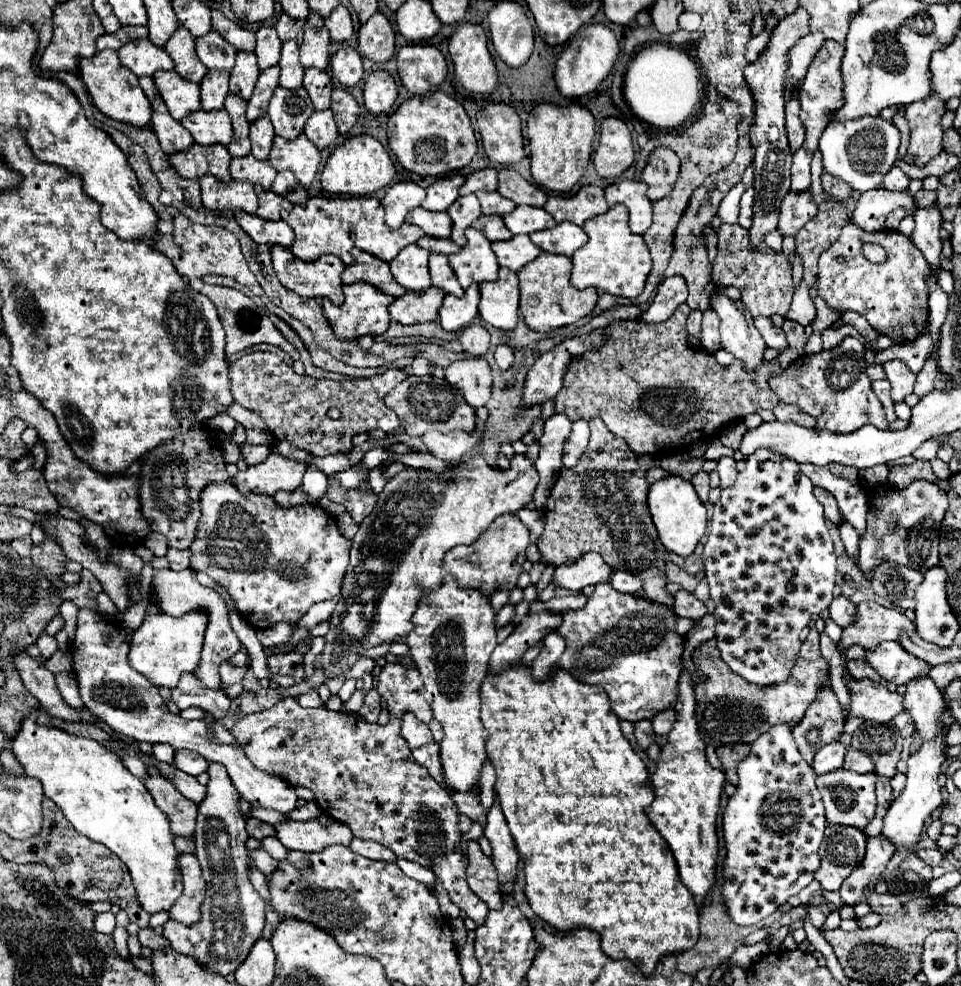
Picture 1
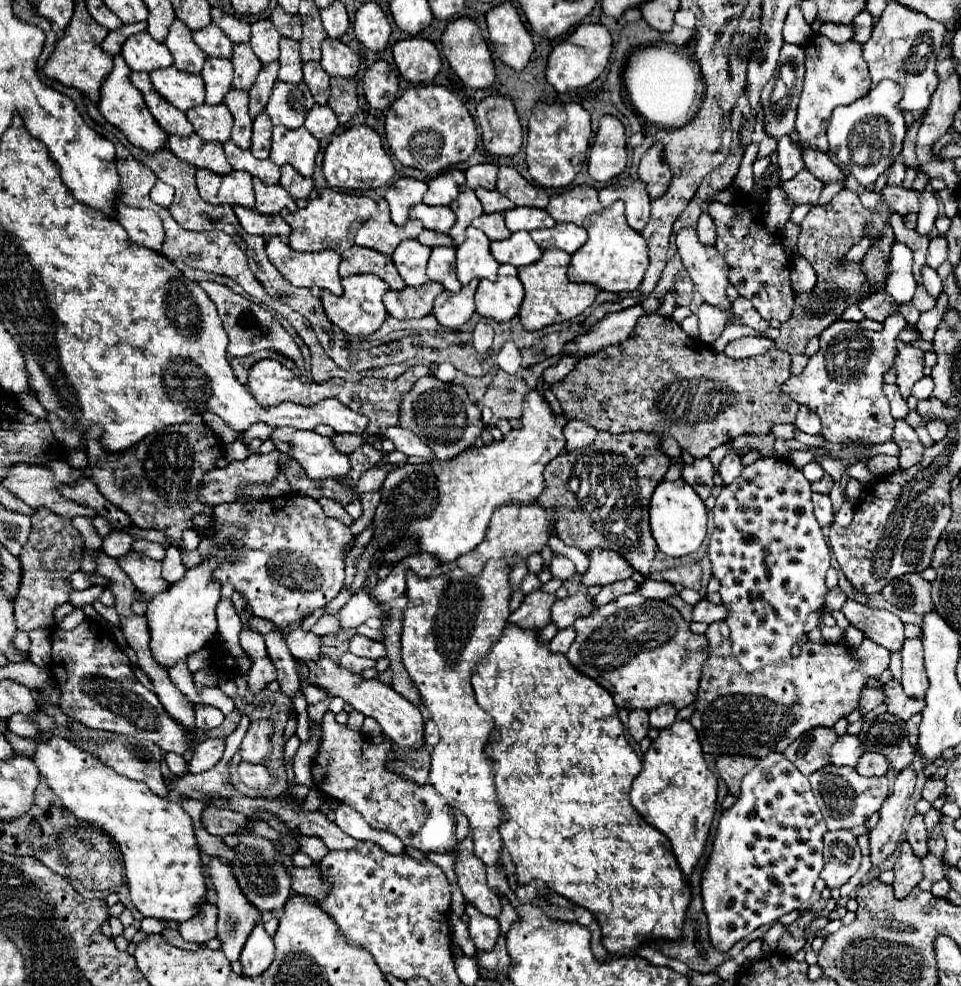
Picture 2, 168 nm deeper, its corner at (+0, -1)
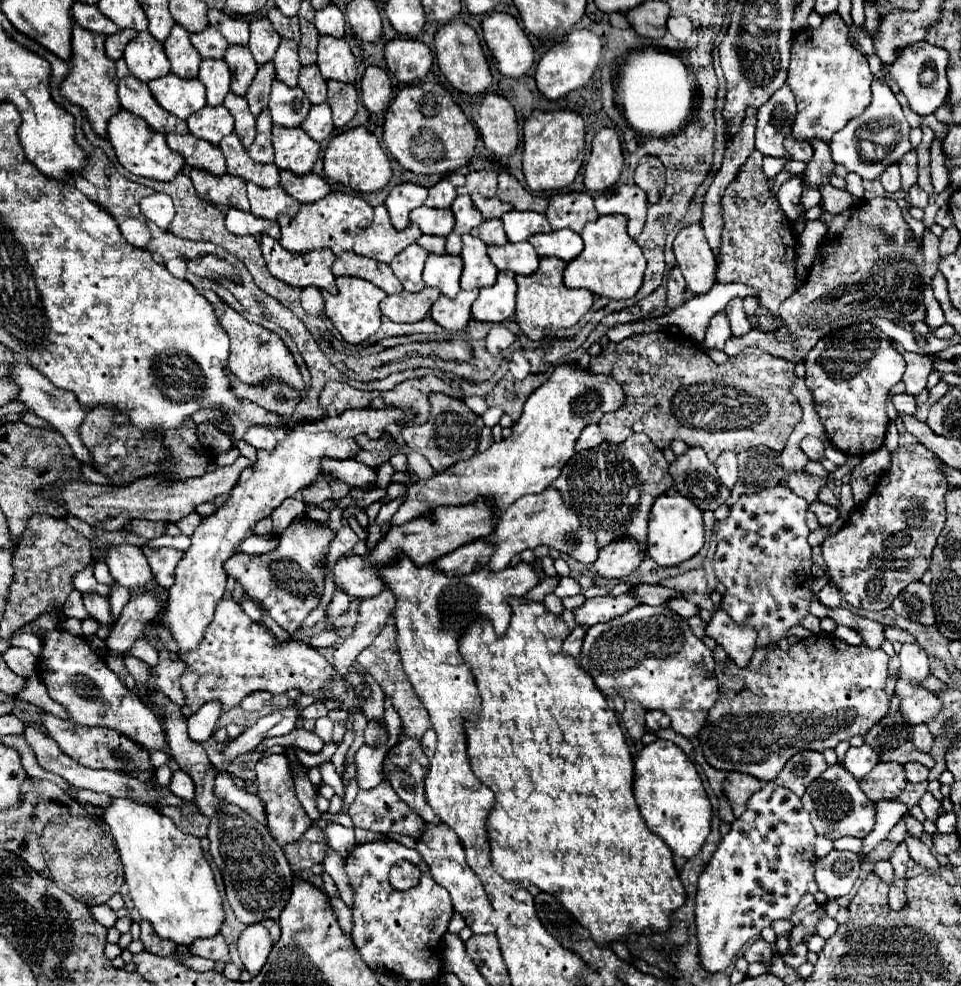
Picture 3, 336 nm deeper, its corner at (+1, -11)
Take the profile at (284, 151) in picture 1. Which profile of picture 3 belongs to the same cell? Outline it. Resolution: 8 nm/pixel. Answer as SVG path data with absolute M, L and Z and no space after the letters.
M300 127L272 129L272 143L274 143L274 163L278 169L288 169L294 175L310 173L316 159L320 145L312 141Z

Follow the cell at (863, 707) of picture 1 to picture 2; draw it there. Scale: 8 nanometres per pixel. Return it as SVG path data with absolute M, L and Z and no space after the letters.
M891 679L887 685L885 685L885 693L887 693L887 711L897 715L899 719L907 721L911 715L915 713L921 713L925 709L925 699L909 699L909 695L905 695L903 687L899 681Z

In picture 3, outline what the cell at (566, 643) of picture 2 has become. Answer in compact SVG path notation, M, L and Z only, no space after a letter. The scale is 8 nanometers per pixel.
M576 627L576 629L564 639L564 643L562 643L562 653L576 659L576 657L580 655L580 645L582 645L584 633L586 633L584 627Z

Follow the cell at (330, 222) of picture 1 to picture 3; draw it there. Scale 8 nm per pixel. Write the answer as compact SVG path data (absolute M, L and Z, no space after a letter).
M328 193L320 201L300 205L296 217L280 215L278 223L282 229L280 245L290 253L310 253L316 249L332 249L334 255L342 251L350 251L354 245L354 237L370 225L374 217L374 209L360 197L348 193Z

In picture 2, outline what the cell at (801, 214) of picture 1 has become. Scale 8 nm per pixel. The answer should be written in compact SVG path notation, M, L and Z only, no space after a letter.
M799 171L793 179L783 183L783 189L787 191L789 199L793 199L797 205L801 203L811 203L815 205L821 189L825 187L825 183L821 183L821 179L817 179L815 175L809 175L809 171Z

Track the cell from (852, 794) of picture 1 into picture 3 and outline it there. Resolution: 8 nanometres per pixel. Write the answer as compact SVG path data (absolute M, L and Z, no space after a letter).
M842 765L828 767L816 781L812 781L802 797L802 803L812 817L816 833L832 841L848 835L866 837L876 823L876 803L864 795L858 781L848 771L844 771Z

